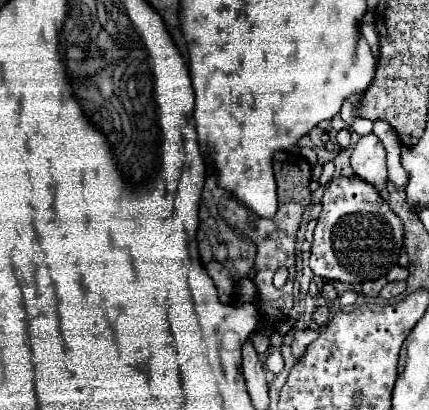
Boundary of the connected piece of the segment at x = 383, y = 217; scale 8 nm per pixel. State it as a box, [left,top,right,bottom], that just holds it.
[310,177,404,283]

